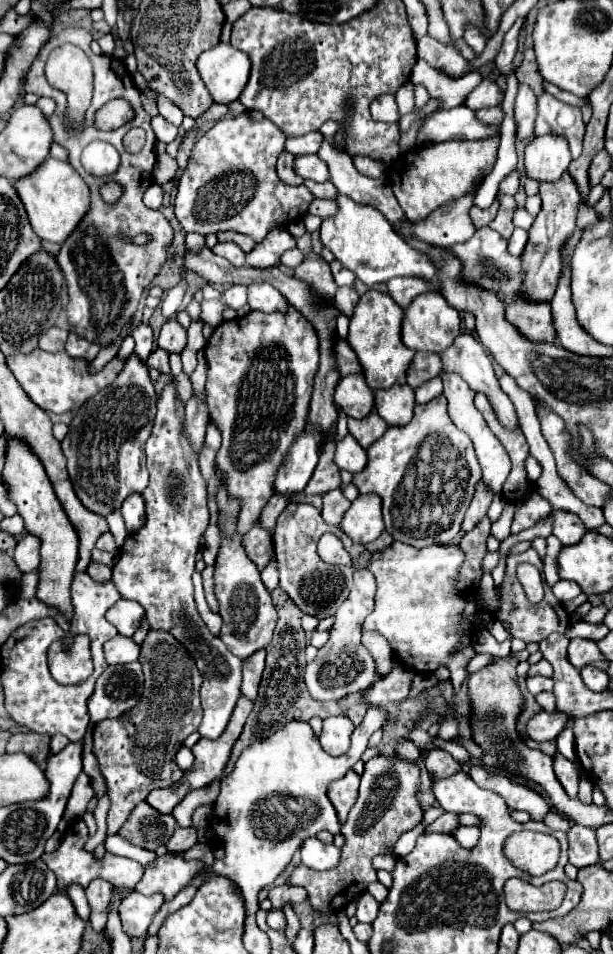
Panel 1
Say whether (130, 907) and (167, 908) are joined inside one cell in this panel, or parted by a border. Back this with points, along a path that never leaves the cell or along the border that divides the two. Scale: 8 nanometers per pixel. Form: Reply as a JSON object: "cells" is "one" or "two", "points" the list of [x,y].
{"cells":"two","points":[[147,936],[148,929],[156,913],[165,902]]}

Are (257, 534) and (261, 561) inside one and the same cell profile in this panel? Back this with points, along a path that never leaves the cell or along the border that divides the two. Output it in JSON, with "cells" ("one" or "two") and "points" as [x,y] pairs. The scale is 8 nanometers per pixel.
{"cells":"one","points":[[264,558]]}

